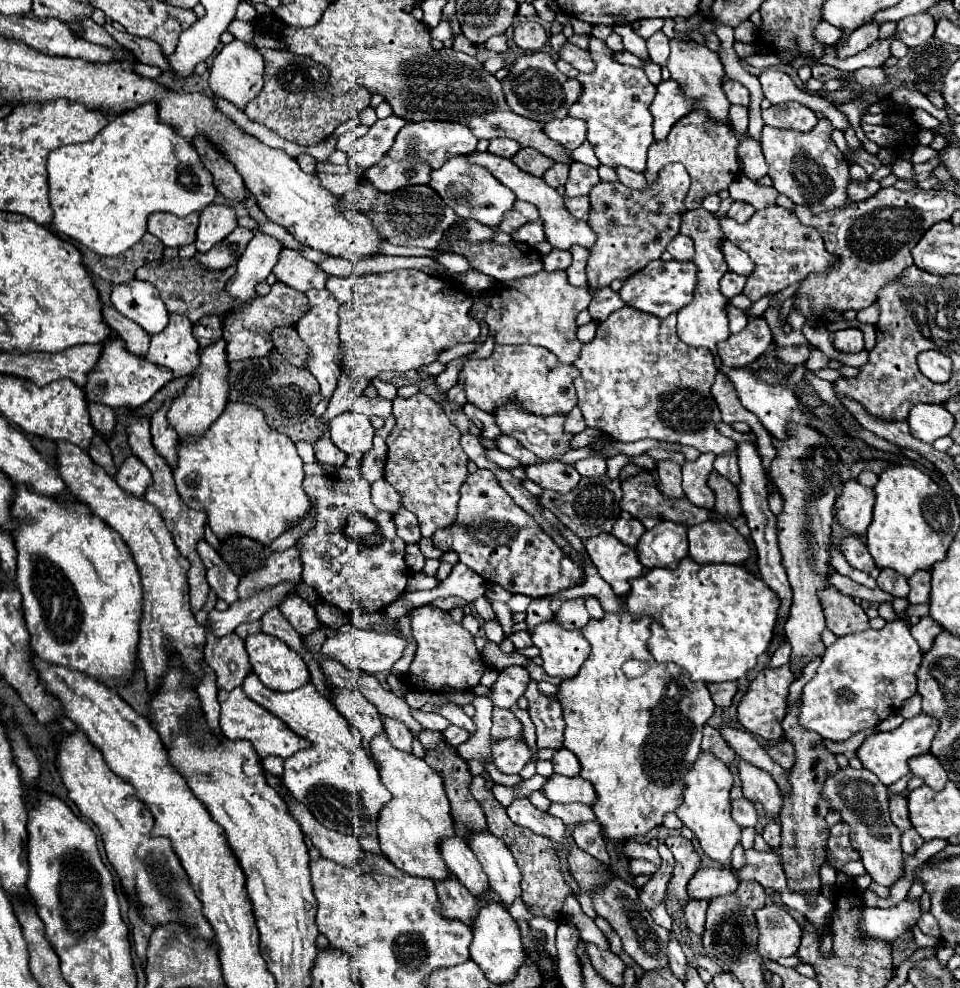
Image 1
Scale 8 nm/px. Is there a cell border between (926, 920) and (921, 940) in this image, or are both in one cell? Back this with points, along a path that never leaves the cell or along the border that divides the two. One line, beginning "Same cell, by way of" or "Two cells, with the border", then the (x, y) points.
Two cells, with the border (916, 924), (917, 927), (919, 927), (919, 929), (921, 929), (921, 931), (925, 935), (935, 937), (939, 940)

